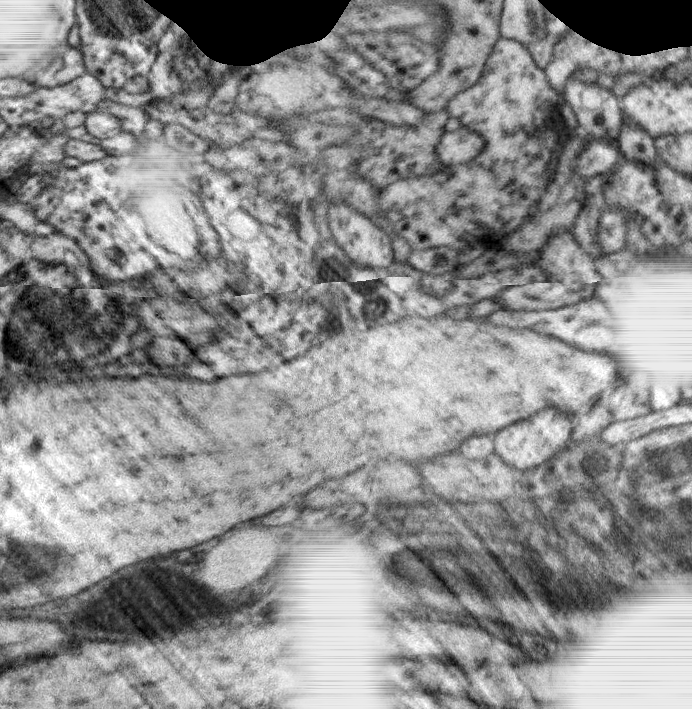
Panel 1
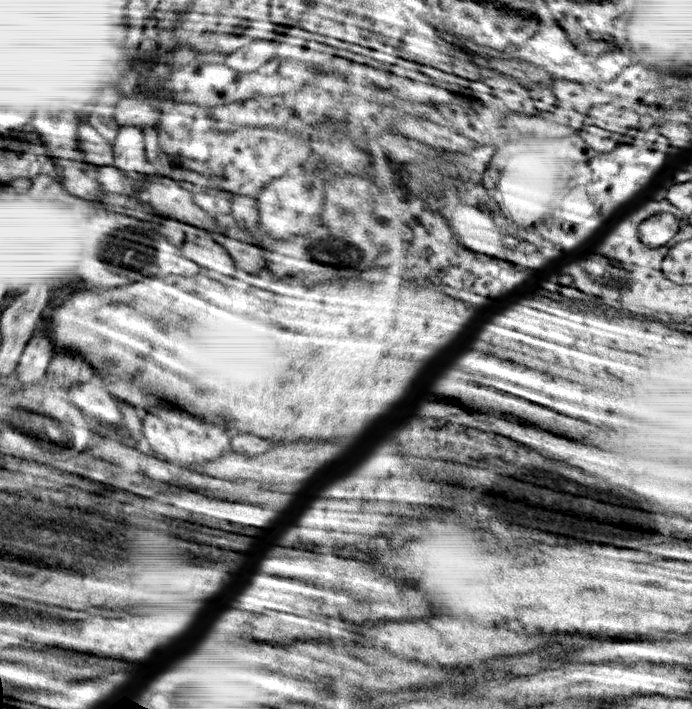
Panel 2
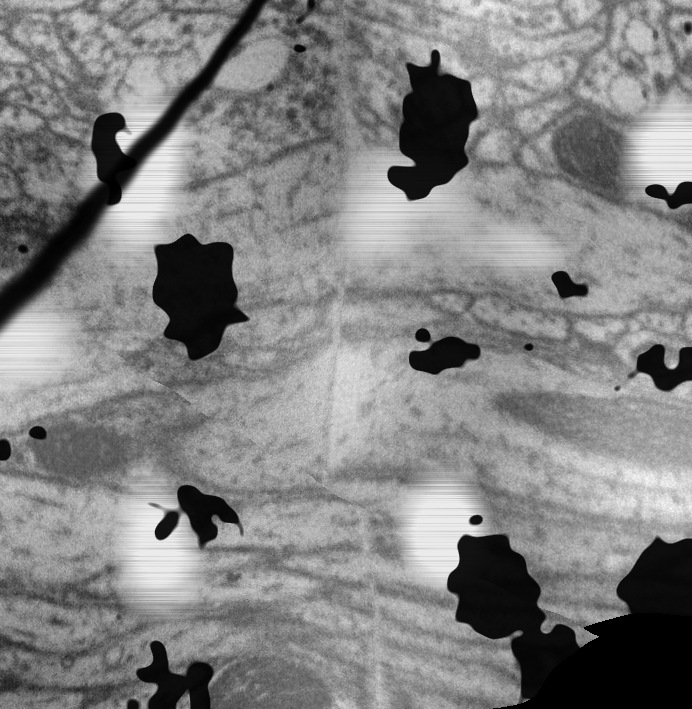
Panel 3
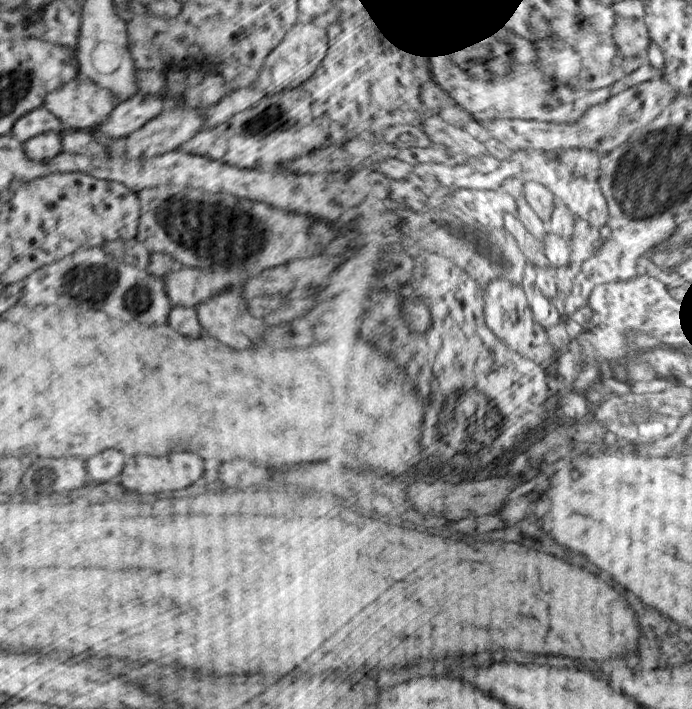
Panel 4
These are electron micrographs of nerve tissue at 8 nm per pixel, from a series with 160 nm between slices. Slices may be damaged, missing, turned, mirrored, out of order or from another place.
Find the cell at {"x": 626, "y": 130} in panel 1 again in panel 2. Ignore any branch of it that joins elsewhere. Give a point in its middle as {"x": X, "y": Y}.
{"x": 53, "y": 120}

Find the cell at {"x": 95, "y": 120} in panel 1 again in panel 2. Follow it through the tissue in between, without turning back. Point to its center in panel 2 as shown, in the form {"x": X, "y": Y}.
{"x": 610, "y": 116}

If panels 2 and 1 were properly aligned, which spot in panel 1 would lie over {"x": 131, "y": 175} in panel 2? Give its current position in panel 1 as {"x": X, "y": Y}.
{"x": 562, "y": 241}

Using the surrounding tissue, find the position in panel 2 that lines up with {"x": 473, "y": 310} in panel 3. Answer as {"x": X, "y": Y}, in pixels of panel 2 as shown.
{"x": 235, "y": 457}

